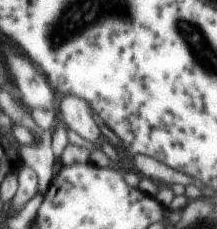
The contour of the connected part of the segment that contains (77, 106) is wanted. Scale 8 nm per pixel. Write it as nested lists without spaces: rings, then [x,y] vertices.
[[[67,95],[60,108],[68,128],[83,136],[87,141],[98,143],[103,133],[99,123],[95,121],[93,115],[95,111],[93,111],[89,101],[85,101],[79,95]]]

